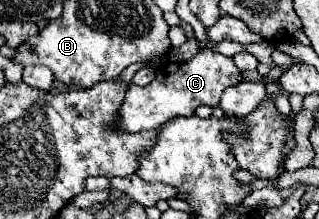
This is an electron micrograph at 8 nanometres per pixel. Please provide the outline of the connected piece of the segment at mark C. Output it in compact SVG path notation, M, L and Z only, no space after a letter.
M202 48L194 58L186 62L166 62L156 72L156 78L148 86L130 84L124 104L120 108L118 128L124 132L142 132L160 128L162 124L178 118L178 116L192 116L194 110L202 104L216 106L224 88L238 84L242 80L242 72L236 68L234 60Z

